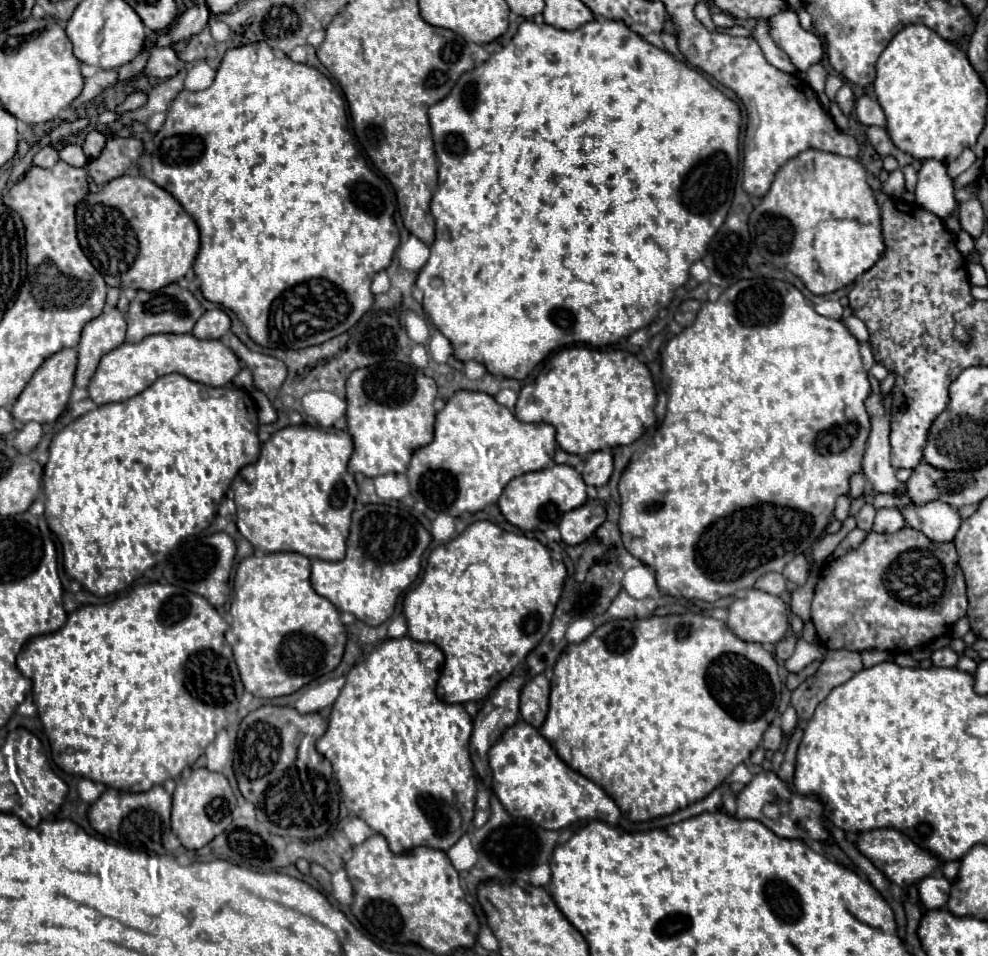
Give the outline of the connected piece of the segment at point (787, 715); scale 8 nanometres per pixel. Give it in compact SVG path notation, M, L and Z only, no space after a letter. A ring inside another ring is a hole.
M788 705L788 709L782 713L780 723L782 723L782 731L784 731L784 735L790 735L792 729L796 727L796 723L798 723L798 717L796 717L796 711L794 711L792 705Z

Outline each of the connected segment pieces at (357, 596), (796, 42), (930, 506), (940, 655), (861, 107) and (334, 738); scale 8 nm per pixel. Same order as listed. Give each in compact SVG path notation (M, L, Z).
M362 505L352 513L352 527L344 561L330 563L312 559L312 587L338 611L352 613L368 625L384 623L394 605L418 577L422 553L432 535L406 509L392 505Z
M784 11L770 17L774 43L790 57L796 69L806 71L810 65L820 63L824 57L822 41L816 33L800 27L794 11Z
M928 501L926 505L902 505L898 507L904 515L908 527L922 531L928 539L936 543L952 541L960 529L960 511L944 501Z
M942 647L942 649L934 651L932 663L934 663L936 667L956 667L958 655L956 655L956 651L952 651L950 647Z
M862 95L856 99L856 115L858 115L858 121L862 125L886 127L886 117L884 117L882 107L878 105L876 99L872 99L868 95Z
M410 637L386 639L384 643L374 647L366 655L364 661L360 661L358 665L354 665L350 669L350 673L346 675L346 685L342 687L336 703L332 705L332 711L330 711L330 717L328 717L328 729L316 741L316 751L332 763L333 775L335 779L338 779L342 799L344 799L344 805L348 807L348 811L352 811L356 817L364 819L374 833L384 835L392 853L404 853L404 851L410 851L410 849L420 847L420 845L440 849L440 851L448 851L472 827L474 801L476 801L476 779L474 779L474 769L472 769L470 751L468 751L470 733L472 733L472 719L466 713L464 705L448 705L448 703L442 703L436 697L434 685L440 677L442 665L444 665L444 653L434 643L420 643L420 641L414 641Z

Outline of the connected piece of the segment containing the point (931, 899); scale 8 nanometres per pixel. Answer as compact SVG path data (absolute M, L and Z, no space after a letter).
M928 875L918 883L920 901L926 909L942 909L946 907L950 895L950 881L942 875Z

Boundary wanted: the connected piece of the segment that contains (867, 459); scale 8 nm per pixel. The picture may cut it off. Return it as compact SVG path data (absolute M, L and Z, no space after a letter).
M872 393L868 397L866 409L872 419L872 433L866 443L862 473L866 475L868 483L876 493L894 493L896 497L902 497L906 485L896 479L896 469L890 465L890 419L884 411L884 403L878 393Z

